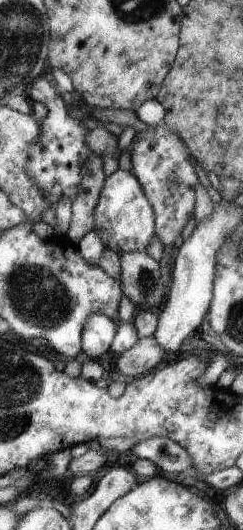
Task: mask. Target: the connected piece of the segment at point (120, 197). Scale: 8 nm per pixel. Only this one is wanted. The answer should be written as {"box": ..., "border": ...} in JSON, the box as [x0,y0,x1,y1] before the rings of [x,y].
{"box":[94,169,156,254],"border":[[[118,169],[107,176],[94,209],[94,229],[106,248],[116,254],[142,252],[156,235],[156,212],[140,180],[128,170]]]}

